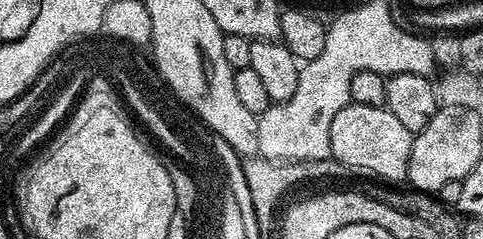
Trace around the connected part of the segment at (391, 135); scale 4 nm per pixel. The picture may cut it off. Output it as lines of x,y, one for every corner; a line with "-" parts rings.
348,104
330,122
331,159
345,164
353,173
365,172
380,182
401,182
408,179
413,132
406,130
388,108

